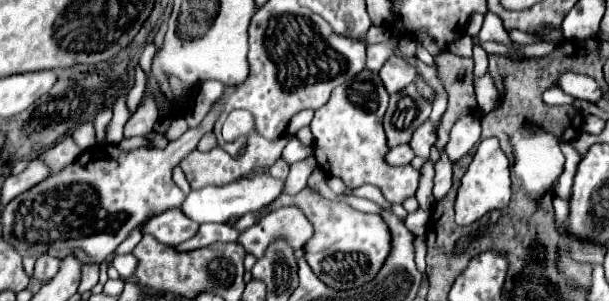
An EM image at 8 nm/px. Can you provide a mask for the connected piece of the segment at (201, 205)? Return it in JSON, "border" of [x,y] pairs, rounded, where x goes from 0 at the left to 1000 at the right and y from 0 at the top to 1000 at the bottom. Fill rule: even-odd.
{"border":[[[425,575],[415,595],[396,595],[366,621],[337,621],[327,635],[314,635],[300,674],[300,708],[323,741],[373,741],[376,728],[396,721],[409,701],[422,701],[445,668],[452,668],[468,621],[468,595],[452,595],[442,575]]]}

